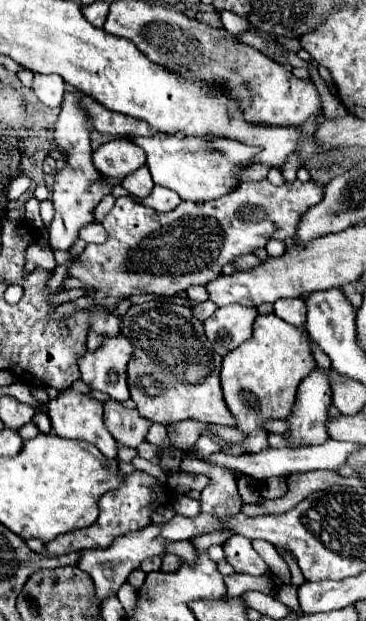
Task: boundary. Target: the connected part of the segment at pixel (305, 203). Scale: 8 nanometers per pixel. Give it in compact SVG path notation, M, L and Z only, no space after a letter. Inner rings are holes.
M265 179L241 183L229 195L213 201L181 201L169 213L153 211L131 197L117 197L103 221L107 241L101 245L89 243L65 273L65 277L75 277L93 289L83 289L85 297L97 303L97 309L87 309L91 323L87 349L95 351L109 337L119 335L119 301L143 293L177 295L193 285L211 283L221 275L225 263L265 247L275 233L281 233L283 241L291 239L299 217L321 199L323 187L319 183L295 181L275 187Z

